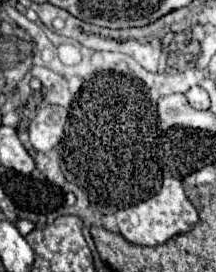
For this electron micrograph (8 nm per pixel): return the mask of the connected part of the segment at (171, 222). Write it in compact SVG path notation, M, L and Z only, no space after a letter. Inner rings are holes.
M165 179L163 187L157 195L149 197L147 201L141 201L133 207L125 207L125 209L117 211L115 217L117 217L119 233L135 245L161 245L167 239L189 231L199 221L197 211L193 207L193 203L187 199L179 179Z

